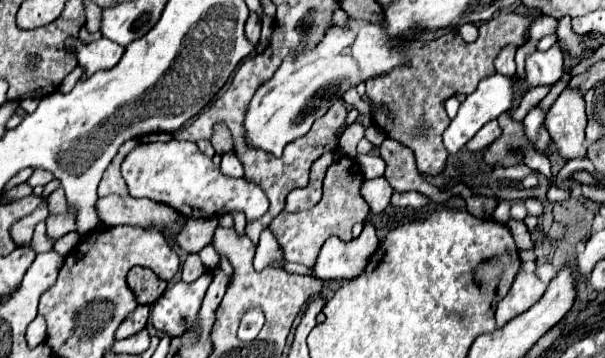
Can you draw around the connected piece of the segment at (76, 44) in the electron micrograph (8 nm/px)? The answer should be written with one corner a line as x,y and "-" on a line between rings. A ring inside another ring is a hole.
68,37
66,51
76,57
78,67
84,69
86,77
92,77
96,71
102,69
112,69
124,55
124,47
106,37
90,43
84,43
80,37

